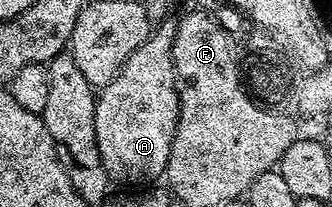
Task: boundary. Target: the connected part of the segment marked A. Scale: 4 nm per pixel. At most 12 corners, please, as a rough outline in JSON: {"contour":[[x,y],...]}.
{"contour":[[177,20],[97,94],[109,180],[163,176],[180,114]]}

